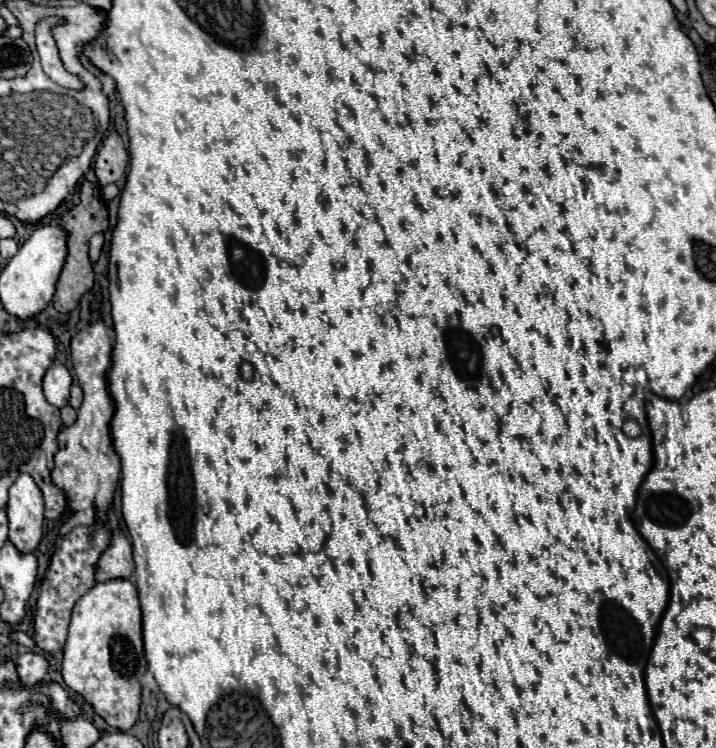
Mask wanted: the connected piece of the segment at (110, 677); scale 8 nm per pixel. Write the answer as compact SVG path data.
M108 580L96 584L76 602L72 610L72 620L62 660L62 678L66 686L76 694L80 694L84 702L90 704L94 712L108 726L128 732L140 714L140 702L142 702L140 676L144 676L146 670L148 662L144 656L144 640L142 640L142 612L134 584L130 580Z

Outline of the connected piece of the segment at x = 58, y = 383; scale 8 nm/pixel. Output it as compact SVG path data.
M54 364L52 368L48 368L48 372L46 372L46 376L44 376L44 382L42 382L42 388L44 388L46 400L48 400L52 406L62 408L62 406L68 404L70 386L72 386L72 376L70 376L70 372L66 370L66 366Z

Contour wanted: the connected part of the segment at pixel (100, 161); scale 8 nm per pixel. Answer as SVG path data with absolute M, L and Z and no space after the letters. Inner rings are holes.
M112 132L98 150L94 162L94 172L98 176L100 186L118 182L126 174L126 168L128 168L128 152L124 148L122 138L116 132Z

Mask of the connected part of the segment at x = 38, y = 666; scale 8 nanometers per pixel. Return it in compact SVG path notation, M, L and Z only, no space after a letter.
M26 652L18 658L18 680L24 686L36 686L46 678L48 662L42 654Z

